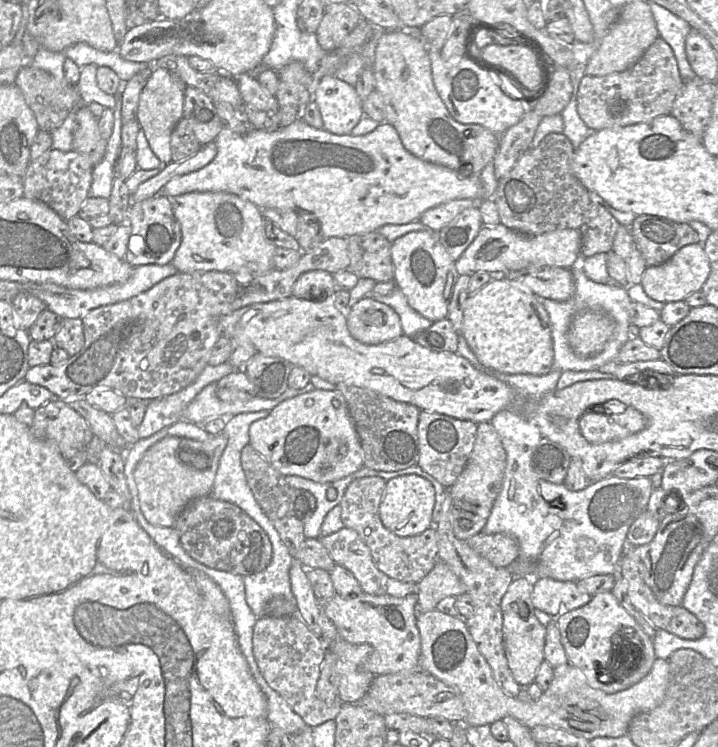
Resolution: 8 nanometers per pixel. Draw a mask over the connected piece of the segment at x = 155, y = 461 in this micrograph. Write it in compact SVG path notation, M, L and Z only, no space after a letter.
M220 432L206 441L167 436L150 446L134 470L140 509L146 520L152 525L173 527L187 504L210 495L226 444L227 435Z

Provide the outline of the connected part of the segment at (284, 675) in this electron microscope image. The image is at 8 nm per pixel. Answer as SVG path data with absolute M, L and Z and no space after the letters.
M297 615L275 617L258 616L252 635L253 655L268 685L278 692L309 727L335 720L341 702L326 704L316 696L320 665L324 660L325 646Z

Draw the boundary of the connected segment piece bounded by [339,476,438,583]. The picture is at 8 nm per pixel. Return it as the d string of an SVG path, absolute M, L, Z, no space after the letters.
M377 476L355 479L346 488L339 503L344 526L355 530L368 546L377 568L390 578L419 583L438 561L438 540L434 526L414 536L398 536L381 522L379 505L384 495L386 480Z

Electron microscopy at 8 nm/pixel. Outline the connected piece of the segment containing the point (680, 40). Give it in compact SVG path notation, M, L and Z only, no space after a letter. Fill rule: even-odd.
M648 2L648 5L655 20L659 38L669 45L674 54L682 81L694 79L696 75L692 71L685 53L686 37L692 30L691 26L653 2Z

